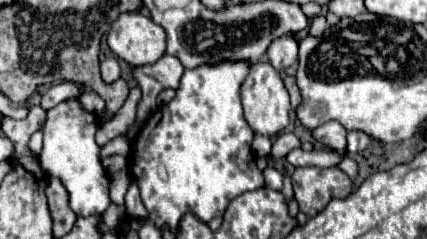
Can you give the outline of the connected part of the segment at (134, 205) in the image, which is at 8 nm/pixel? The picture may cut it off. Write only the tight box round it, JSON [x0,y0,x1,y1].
[126,183,146,219]

